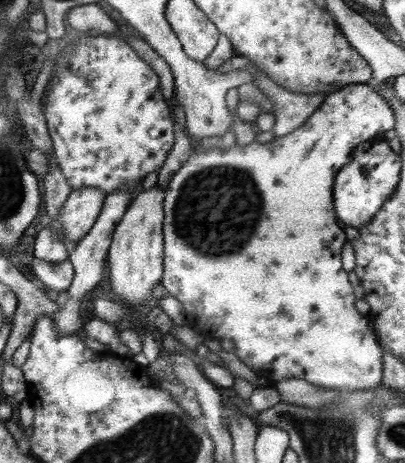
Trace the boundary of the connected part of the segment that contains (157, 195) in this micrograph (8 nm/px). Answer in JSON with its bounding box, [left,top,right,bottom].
[107,184,166,309]

